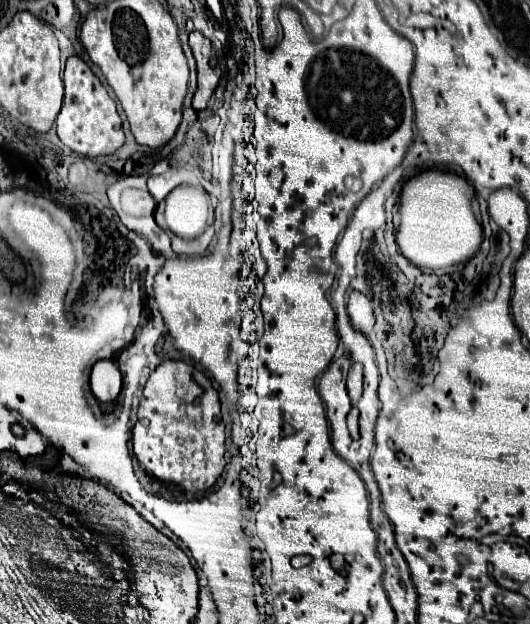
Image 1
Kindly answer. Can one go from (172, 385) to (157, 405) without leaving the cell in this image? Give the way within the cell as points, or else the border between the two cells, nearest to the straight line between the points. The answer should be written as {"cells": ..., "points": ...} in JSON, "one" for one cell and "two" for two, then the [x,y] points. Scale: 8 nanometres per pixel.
{"cells":"one","points":[[167,397]]}

